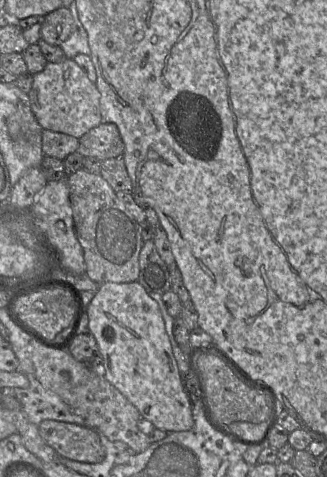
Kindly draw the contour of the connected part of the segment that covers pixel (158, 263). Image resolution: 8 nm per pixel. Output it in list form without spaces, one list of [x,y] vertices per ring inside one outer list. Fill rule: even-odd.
[[[153,240],[144,241],[141,248],[137,282],[147,293],[163,295],[171,290],[169,270],[161,259]]]

